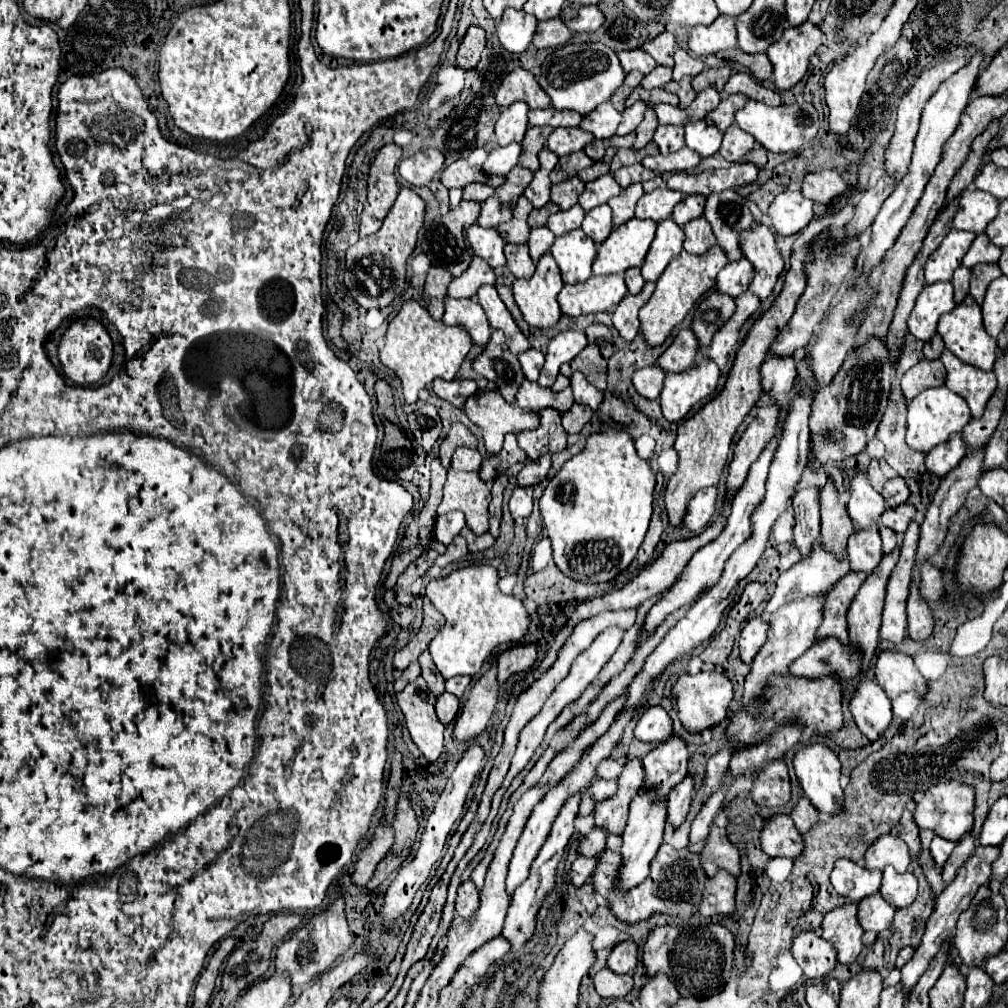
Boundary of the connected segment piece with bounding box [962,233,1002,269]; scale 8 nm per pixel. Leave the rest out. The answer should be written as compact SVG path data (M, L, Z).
M982 233L982 235L978 235L976 239L974 239L974 243L970 245L970 249L968 249L968 253L966 253L966 257L962 259L962 265L966 265L966 267L974 267L974 265L978 265L978 263L996 263L998 259L1000 259L1000 249L996 247L996 245L992 245L990 241L988 241L988 237Z

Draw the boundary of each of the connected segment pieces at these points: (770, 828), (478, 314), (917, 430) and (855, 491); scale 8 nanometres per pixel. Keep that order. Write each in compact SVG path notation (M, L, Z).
M774 815L772 819L768 819L760 841L762 851L770 857L796 859L802 855L804 849L804 839L788 815Z
M446 297L446 313L442 319L446 325L464 327L472 341L484 347L490 341L492 329L488 325L486 313L476 299L450 299Z
M934 387L922 391L918 397L914 397L908 403L908 433L906 433L906 443L914 451L928 453L930 449L946 443L952 433L960 433L964 425L972 419L970 409L962 397L952 393L950 389Z
M858 473L850 481L850 501L848 501L848 513L858 529L868 529L874 523L878 523L880 515L886 511L886 501L882 501L882 495L872 489L868 475Z

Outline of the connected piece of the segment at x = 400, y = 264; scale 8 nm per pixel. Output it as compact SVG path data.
M402 187L396 203L384 219L382 229L374 235L368 235L366 239L360 239L346 251L344 283L360 307L382 309L390 305L396 295L402 295L406 291L406 263L416 249L418 231L424 225L424 215L424 201L412 189Z

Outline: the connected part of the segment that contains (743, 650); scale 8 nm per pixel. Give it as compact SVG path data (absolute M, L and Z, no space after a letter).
M762 617L750 619L748 625L742 629L738 643L740 643L740 659L746 665L752 663L758 649L766 643L766 629L768 629L768 623L762 621Z

